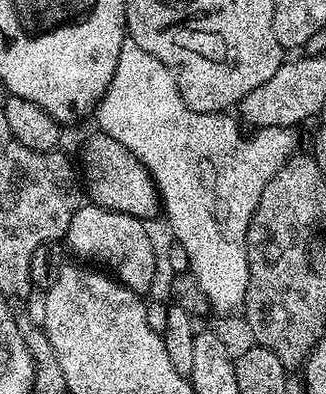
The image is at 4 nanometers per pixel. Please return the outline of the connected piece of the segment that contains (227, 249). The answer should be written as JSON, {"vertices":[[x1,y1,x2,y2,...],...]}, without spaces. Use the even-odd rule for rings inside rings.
{"vertices":[[125,39,122,43,122,51,118,55,118,65,114,67,114,77,110,79,110,87,104,92,104,98,100,100,99,105,94,110,94,121,100,124,97,125,99,132,110,135,118,143,122,143,123,147,132,152,152,174,153,183,156,184,156,189,159,193,163,216,168,216,168,225,172,228,173,235,176,236,173,237,175,244,180,245,186,251,188,268,192,276,195,277,198,287,202,287,202,291,206,291,206,299,213,314,239,314,243,310,244,300,246,299,246,287,248,286,246,235,250,227,250,219,254,215,254,207,258,207,258,199,262,195,262,191,266,191,266,183,270,183,270,179,274,174,291,159,293,153,297,152,298,149,295,132,292,129,266,127,265,129,256,129,253,132,253,137,244,137,243,131,245,132,245,130,242,128,241,122,235,116,233,116,234,118,232,116,233,114,228,111,222,113,190,111,190,107,186,107,186,103,178,91,175,75,161,61,154,59,154,55,142,51,142,47,138,47,138,43,134,43,131,39]]}

